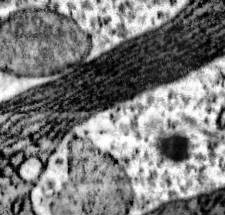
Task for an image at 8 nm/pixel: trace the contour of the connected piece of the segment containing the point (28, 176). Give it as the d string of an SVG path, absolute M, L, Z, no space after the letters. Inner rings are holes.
M32 156L32 158L26 158L26 160L18 166L18 176L20 176L24 182L34 184L34 182L38 180L42 168L44 168L44 164L40 162L40 158L34 158L34 156Z

